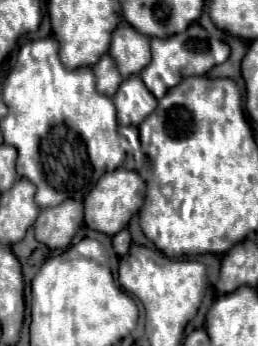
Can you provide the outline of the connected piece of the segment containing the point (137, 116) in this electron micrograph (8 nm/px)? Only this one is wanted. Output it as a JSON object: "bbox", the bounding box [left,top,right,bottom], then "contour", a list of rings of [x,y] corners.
{"bbox":[113,74,157,126],"contour":[[[137,74],[123,80],[119,92],[113,96],[113,104],[117,108],[117,122],[121,126],[137,126],[157,108],[155,96],[145,88]]]}

